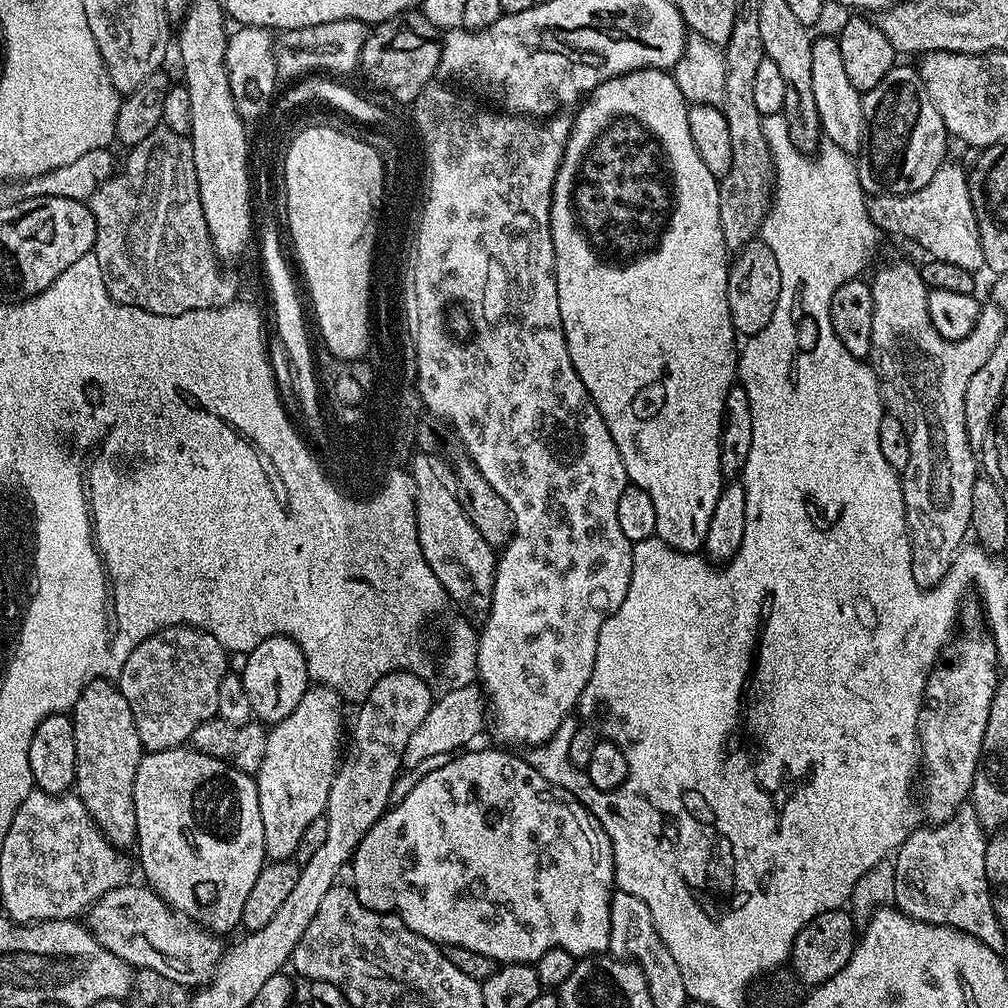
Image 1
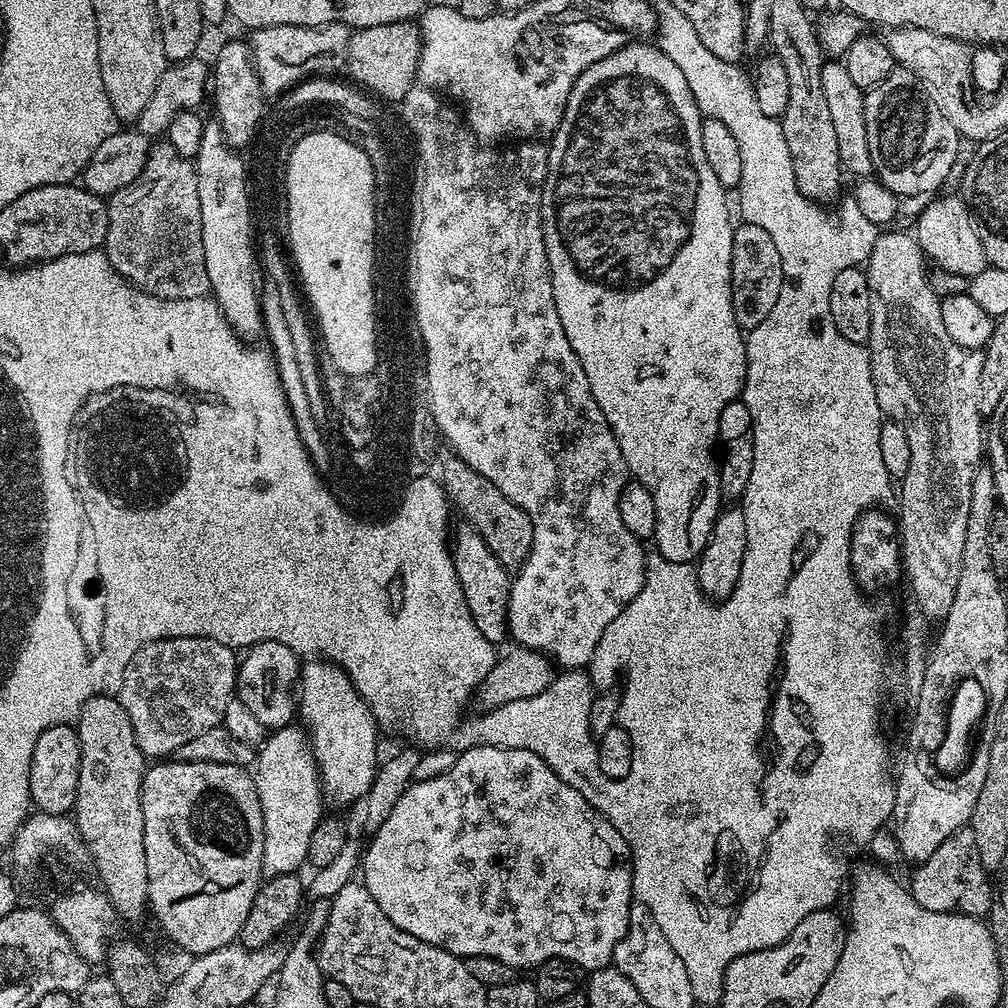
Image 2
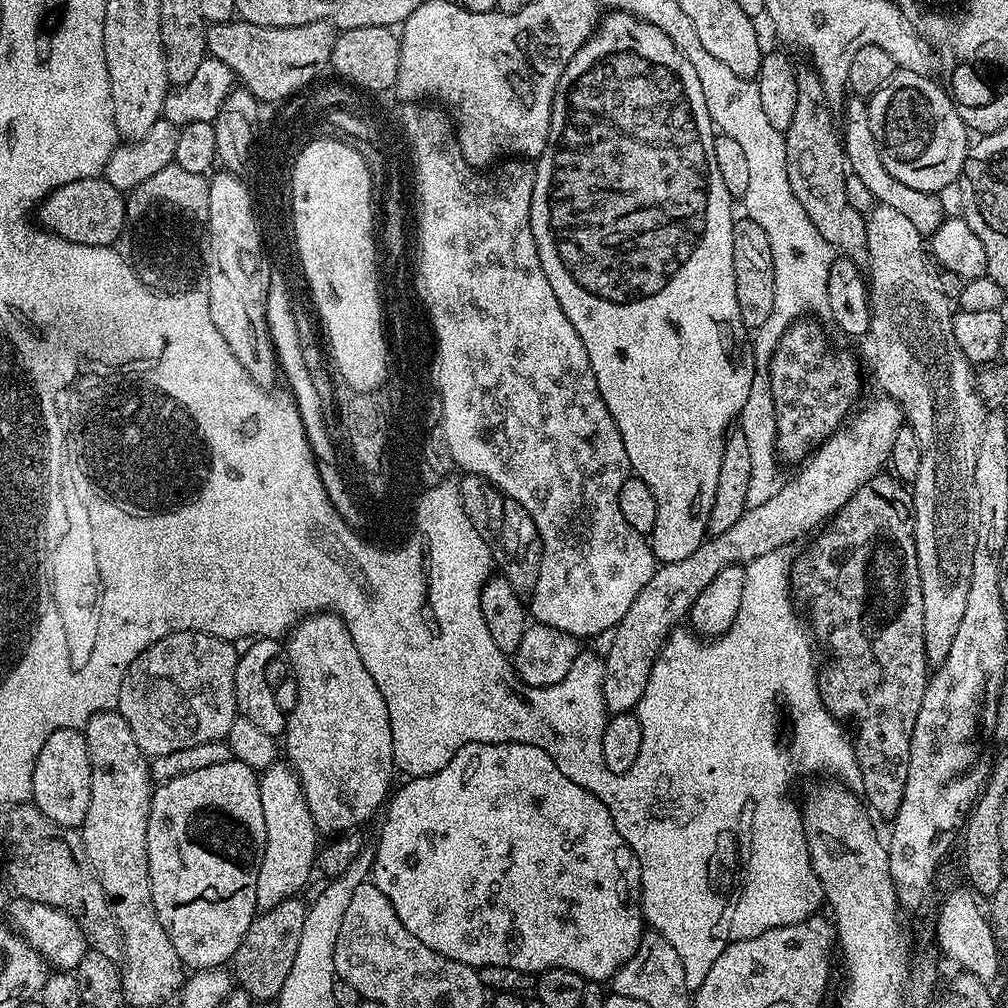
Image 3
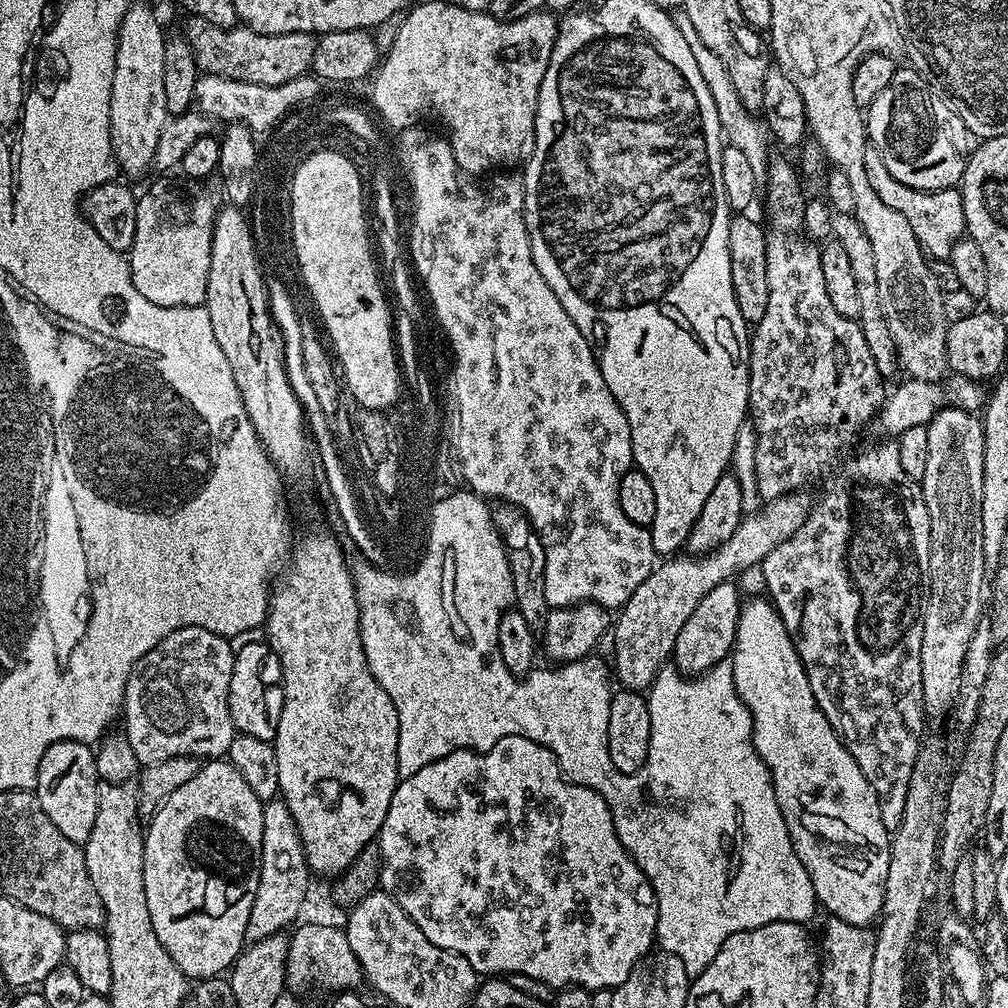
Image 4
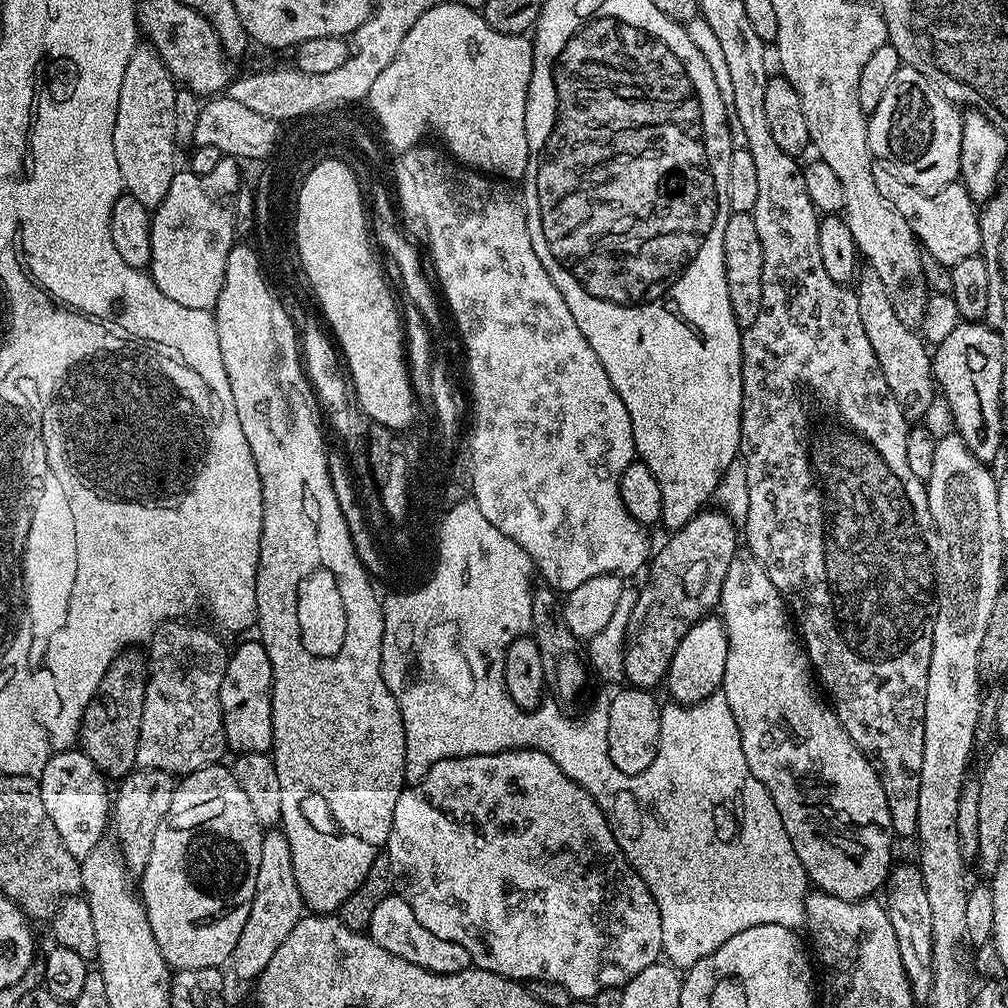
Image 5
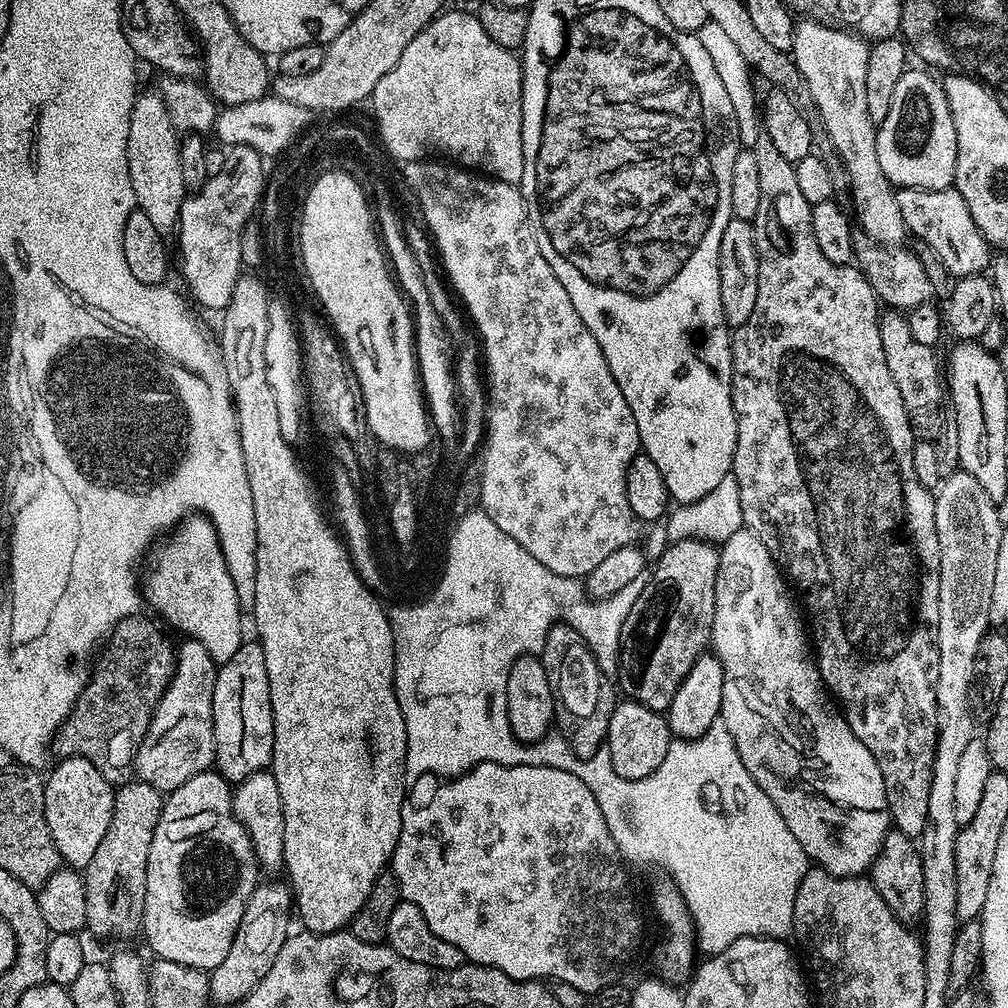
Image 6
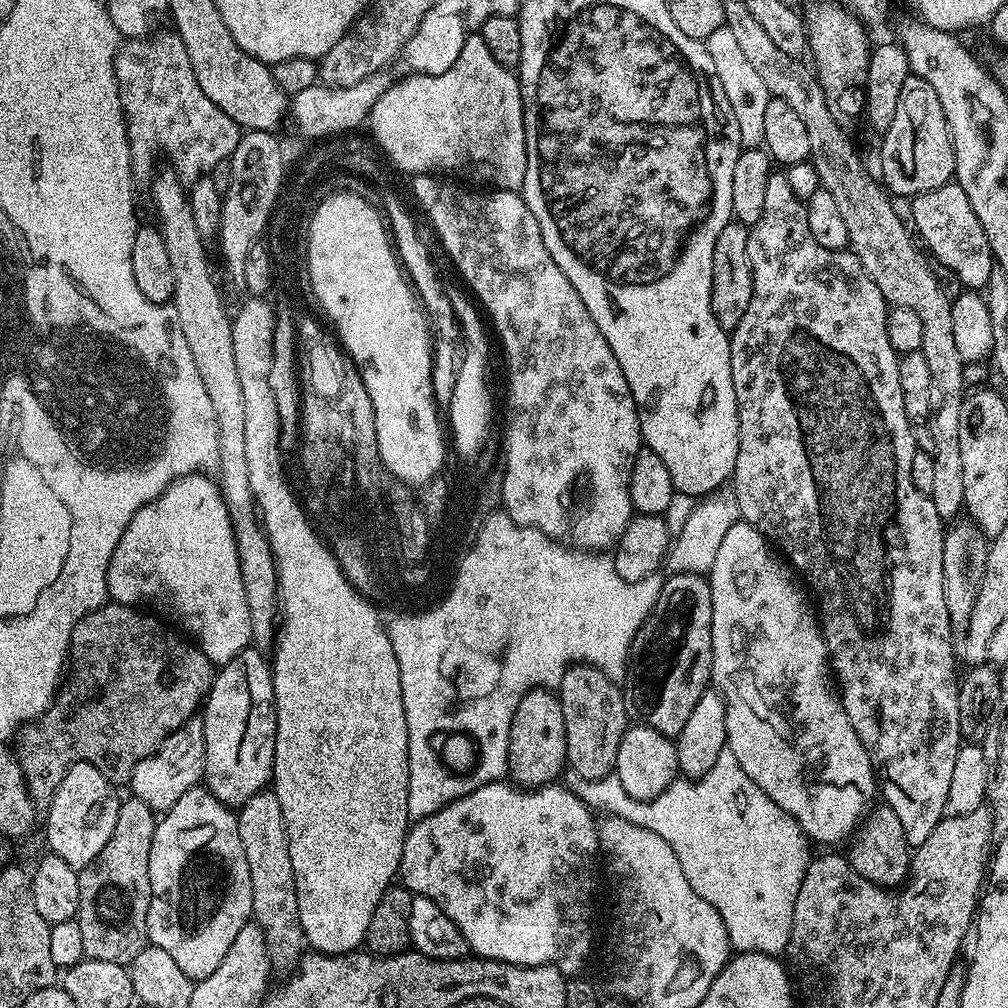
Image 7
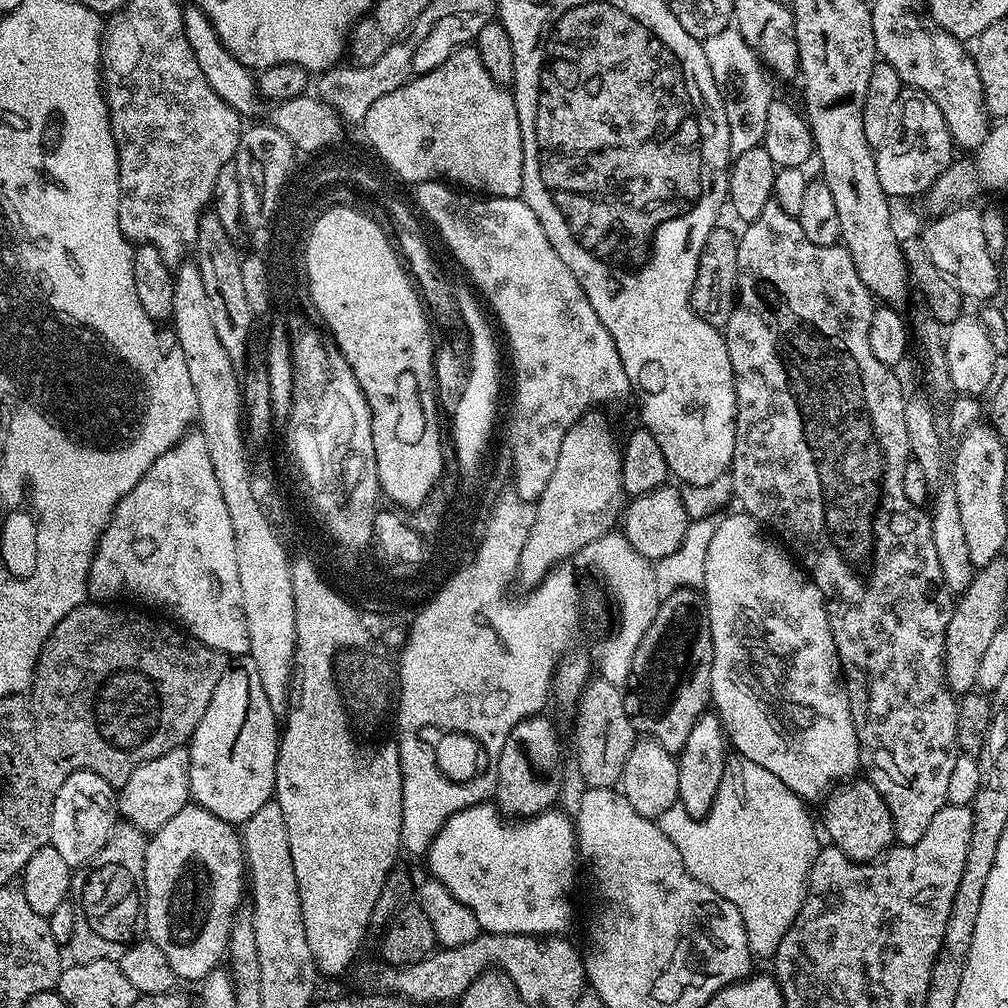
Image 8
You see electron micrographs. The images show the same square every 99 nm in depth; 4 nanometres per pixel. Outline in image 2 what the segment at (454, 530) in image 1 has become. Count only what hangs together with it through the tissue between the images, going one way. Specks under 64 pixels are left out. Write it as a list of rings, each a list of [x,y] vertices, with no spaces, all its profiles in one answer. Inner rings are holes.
[[[471,526],[455,529],[450,540],[452,561],[458,574],[458,582],[462,586],[462,594],[466,598],[466,606],[470,610],[470,618],[474,618],[474,626],[482,633],[486,642],[497,646],[503,645],[503,640],[509,639],[508,635],[508,603],[512,582],[509,569],[498,562],[498,558],[486,546],[486,542],[476,533]]]

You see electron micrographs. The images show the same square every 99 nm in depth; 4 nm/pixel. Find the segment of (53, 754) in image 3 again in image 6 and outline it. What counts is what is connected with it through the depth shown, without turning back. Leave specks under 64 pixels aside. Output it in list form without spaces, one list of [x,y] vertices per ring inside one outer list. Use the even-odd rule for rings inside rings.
[[[65,756],[59,763],[52,773],[47,773],[44,782],[46,826],[50,826],[61,861],[67,867],[83,870],[88,867],[90,858],[94,858],[102,838],[106,838],[106,830],[110,830],[116,793],[114,785],[102,778],[86,758]]]

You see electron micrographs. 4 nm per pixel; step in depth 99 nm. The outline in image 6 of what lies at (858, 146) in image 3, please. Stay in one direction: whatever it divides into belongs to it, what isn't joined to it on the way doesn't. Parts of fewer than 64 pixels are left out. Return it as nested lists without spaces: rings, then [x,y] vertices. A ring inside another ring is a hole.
[[[956,187],[943,188],[942,190],[930,190],[925,192],[922,188],[901,188],[896,192],[898,198],[898,210],[902,210],[904,227],[909,233],[912,232],[921,240],[922,243],[928,244],[928,248],[953,272],[953,277],[974,276],[983,273],[989,267],[990,245],[988,239],[978,230],[974,218],[970,218],[970,210],[966,207],[966,202],[962,194],[958,194]]]

